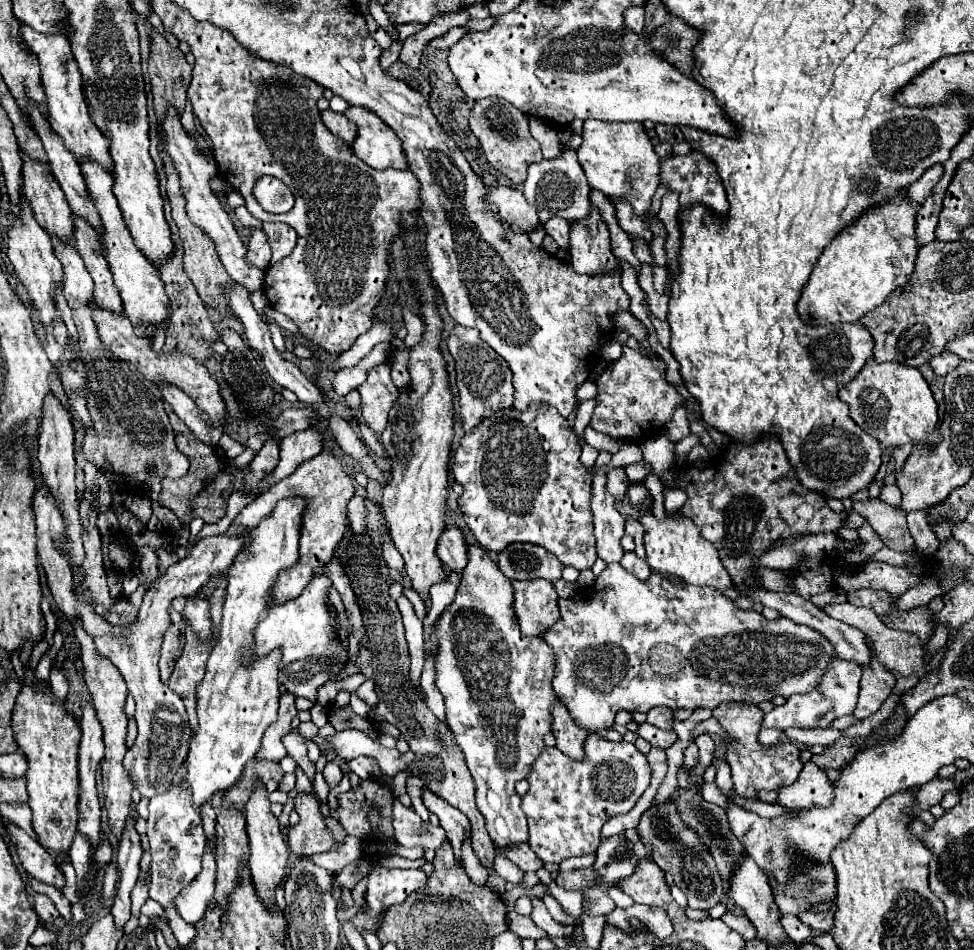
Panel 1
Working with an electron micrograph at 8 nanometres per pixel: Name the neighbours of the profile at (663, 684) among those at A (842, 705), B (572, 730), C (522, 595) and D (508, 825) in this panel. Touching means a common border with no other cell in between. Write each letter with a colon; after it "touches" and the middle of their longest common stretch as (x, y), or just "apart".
A: touches (818, 681)
B: touches (571, 714)
C: touches (556, 621)
D: touches (554, 663)

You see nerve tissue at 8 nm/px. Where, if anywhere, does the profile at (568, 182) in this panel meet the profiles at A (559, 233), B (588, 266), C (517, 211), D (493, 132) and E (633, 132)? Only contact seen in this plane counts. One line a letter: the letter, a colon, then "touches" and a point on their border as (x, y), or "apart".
A: touches (556, 216)
B: touches (585, 216)
C: touches (532, 204)
D: touches (527, 170)
E: touches (582, 170)

